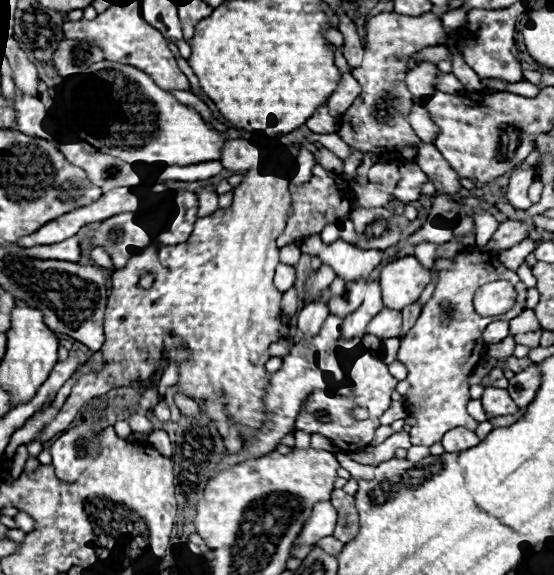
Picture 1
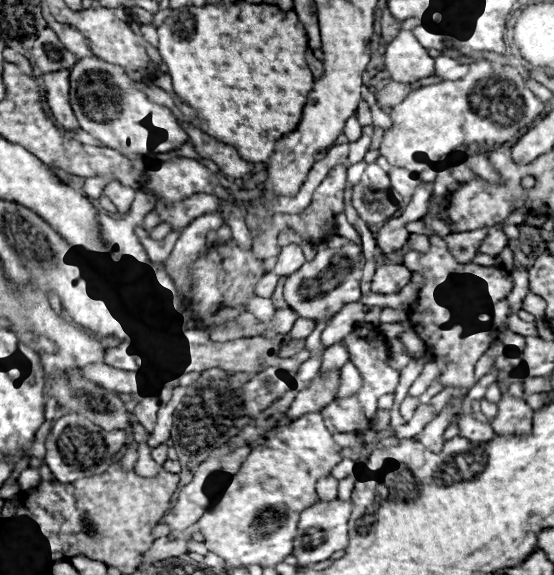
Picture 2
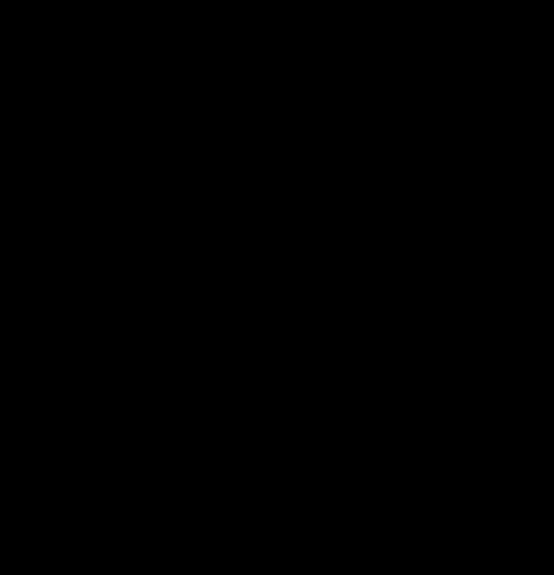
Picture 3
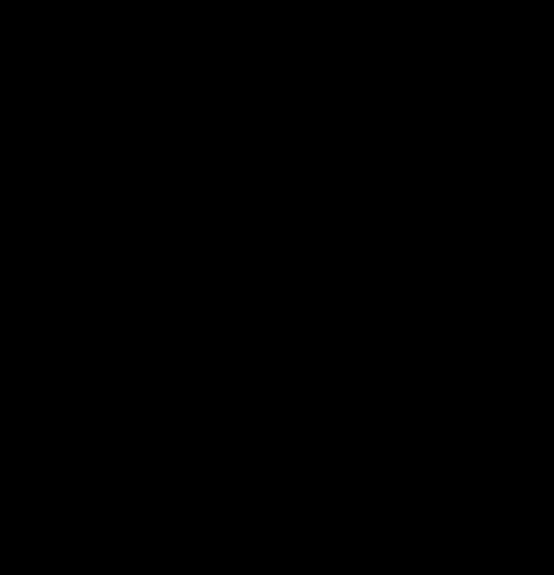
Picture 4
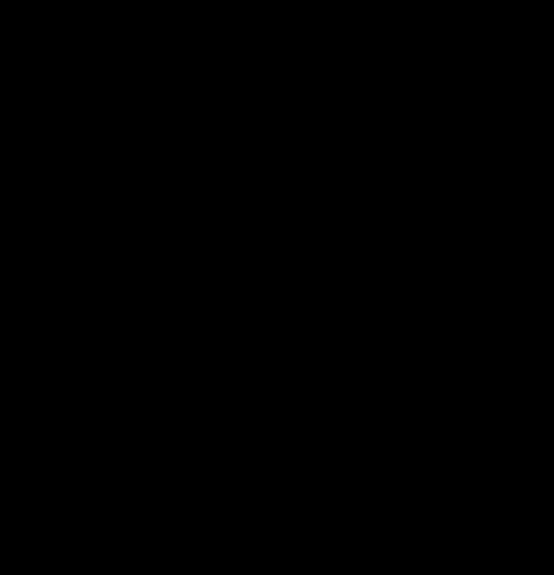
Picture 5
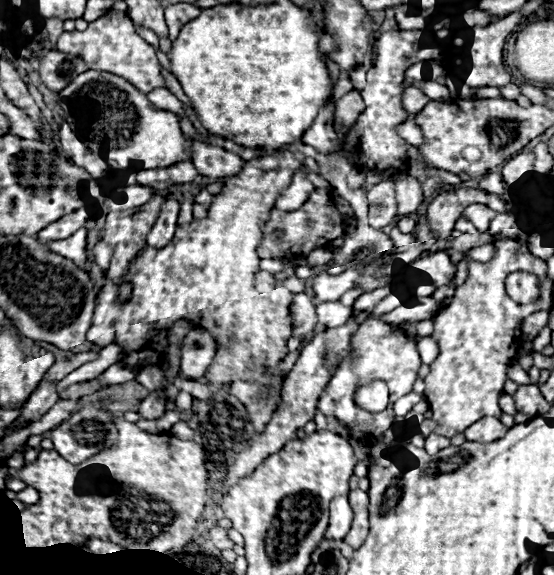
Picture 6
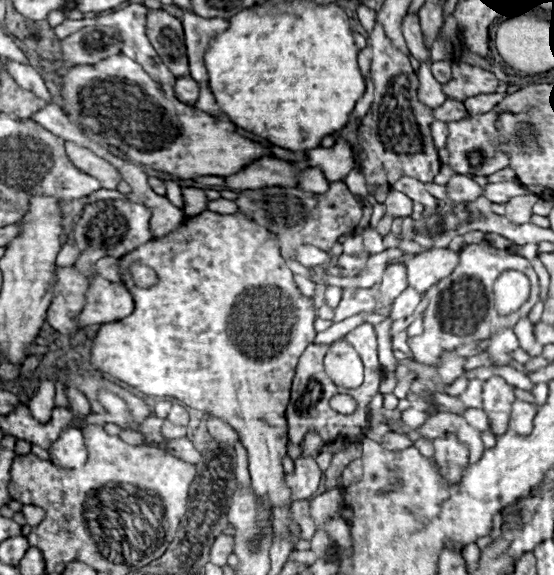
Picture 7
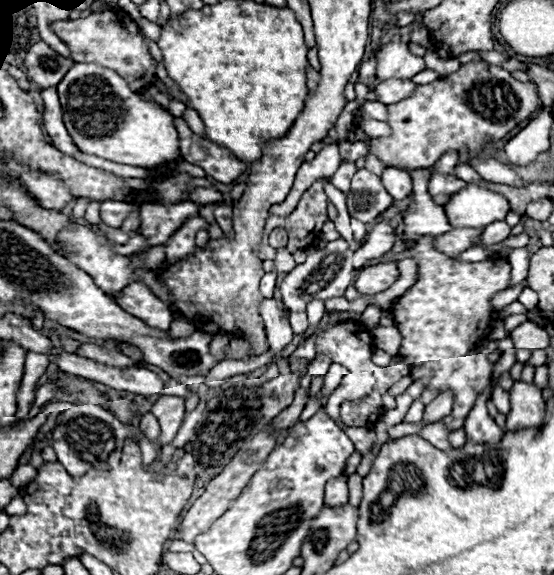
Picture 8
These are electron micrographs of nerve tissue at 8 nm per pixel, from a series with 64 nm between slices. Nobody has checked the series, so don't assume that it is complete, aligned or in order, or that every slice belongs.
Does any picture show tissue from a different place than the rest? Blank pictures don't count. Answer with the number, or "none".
none

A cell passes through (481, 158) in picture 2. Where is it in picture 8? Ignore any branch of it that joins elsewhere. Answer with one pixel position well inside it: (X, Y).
(490, 170)

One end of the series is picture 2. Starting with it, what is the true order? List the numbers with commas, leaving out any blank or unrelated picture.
2, 8, 6, 1, 7

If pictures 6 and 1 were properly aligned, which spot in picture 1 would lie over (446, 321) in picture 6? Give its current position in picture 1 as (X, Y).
(415, 335)

